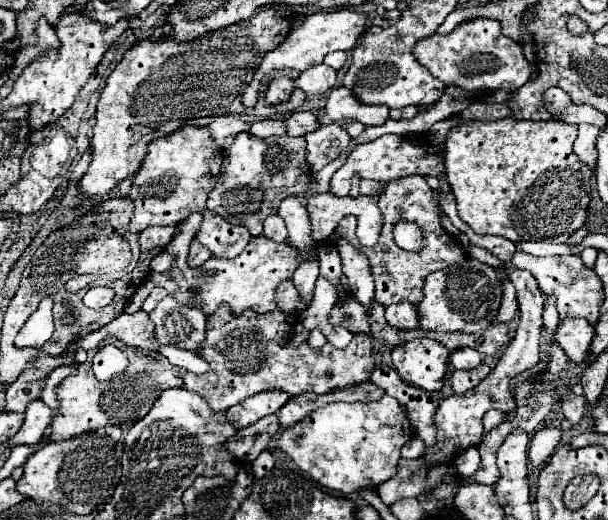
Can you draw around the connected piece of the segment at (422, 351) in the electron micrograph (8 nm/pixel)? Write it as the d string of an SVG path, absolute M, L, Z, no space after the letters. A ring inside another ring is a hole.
M415 338L391 348L393 366L399 376L427 392L437 392L443 386L449 350L431 338Z

